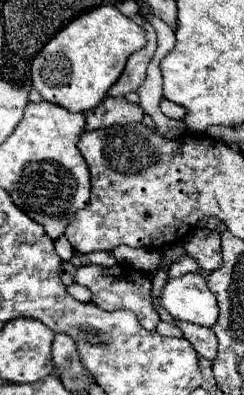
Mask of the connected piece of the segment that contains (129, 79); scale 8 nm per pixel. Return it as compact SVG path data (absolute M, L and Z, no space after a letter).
M146 23L144 29L146 29L146 39L148 39L146 47L140 49L138 53L134 53L134 55L130 55L122 77L110 87L108 95L112 95L112 97L124 97L126 93L138 91L138 87L142 85L142 81L146 79L146 67L148 67L148 61L150 61L154 49L156 49L156 33L154 33L154 29L152 29L150 23Z

